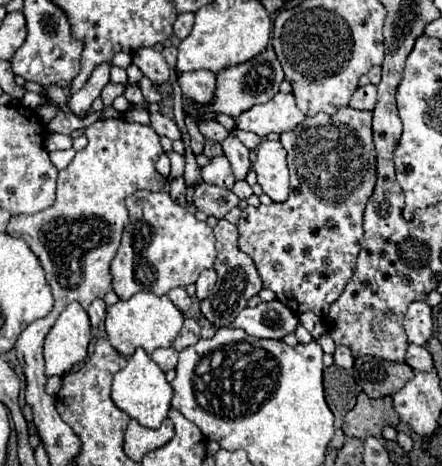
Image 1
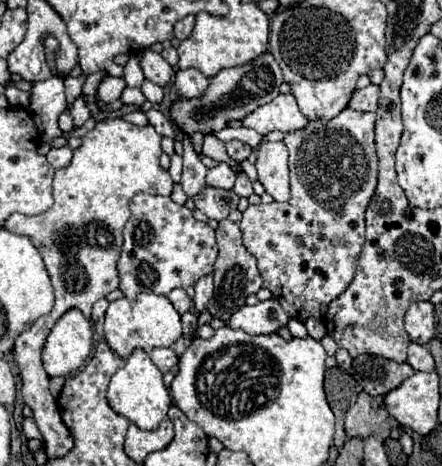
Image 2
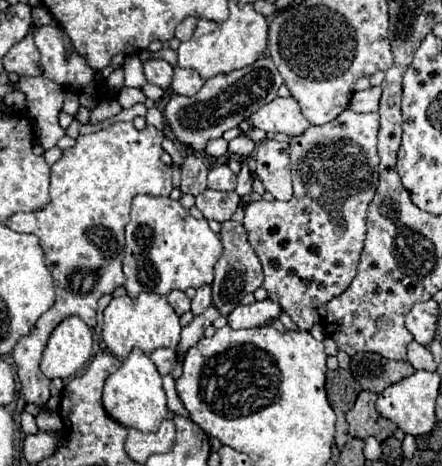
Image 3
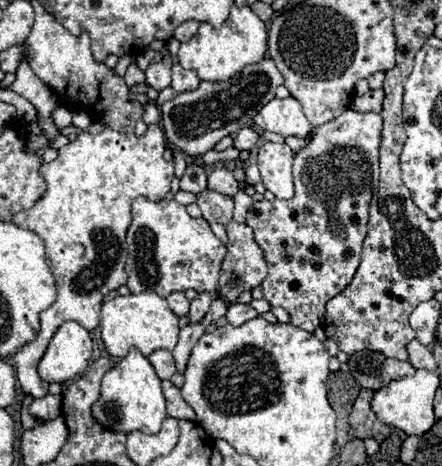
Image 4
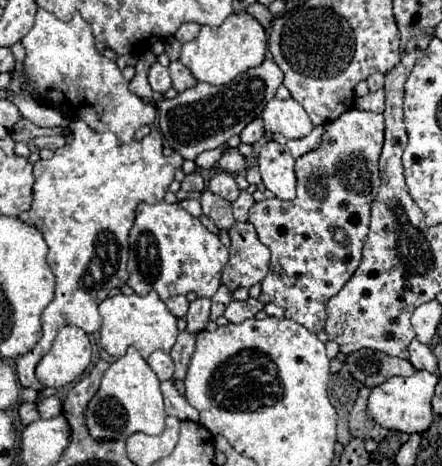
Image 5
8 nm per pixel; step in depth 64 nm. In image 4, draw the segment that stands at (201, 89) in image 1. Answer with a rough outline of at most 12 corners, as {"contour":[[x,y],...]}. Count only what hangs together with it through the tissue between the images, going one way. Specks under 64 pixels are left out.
{"contour":[[178,62],[172,66],[172,88],[186,92],[198,88],[196,72]]}

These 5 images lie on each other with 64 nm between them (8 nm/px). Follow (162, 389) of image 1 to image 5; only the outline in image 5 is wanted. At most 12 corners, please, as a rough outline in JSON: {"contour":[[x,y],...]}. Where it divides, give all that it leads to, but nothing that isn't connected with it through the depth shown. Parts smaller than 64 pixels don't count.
{"contour":[[136,348],[86,406],[88,434],[164,430],[160,382]]}

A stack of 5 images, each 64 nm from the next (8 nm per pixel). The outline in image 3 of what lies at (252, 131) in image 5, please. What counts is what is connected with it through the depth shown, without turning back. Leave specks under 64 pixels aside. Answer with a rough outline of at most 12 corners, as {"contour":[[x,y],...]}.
{"contour":[[248,136],[230,140],[228,152],[250,156],[256,144]]}

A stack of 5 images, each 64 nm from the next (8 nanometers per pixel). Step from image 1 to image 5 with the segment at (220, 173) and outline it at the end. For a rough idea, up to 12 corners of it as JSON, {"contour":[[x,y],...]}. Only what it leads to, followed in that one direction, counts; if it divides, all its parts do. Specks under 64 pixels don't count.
{"contour":[[216,172],[208,188],[234,202],[240,194],[234,176]]}

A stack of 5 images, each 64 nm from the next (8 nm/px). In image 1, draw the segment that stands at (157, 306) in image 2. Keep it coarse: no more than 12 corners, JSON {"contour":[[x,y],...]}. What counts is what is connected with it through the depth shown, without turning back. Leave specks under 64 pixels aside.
{"contour":[[138,292],[106,310],[110,344],[132,356],[172,346],[182,312]]}

